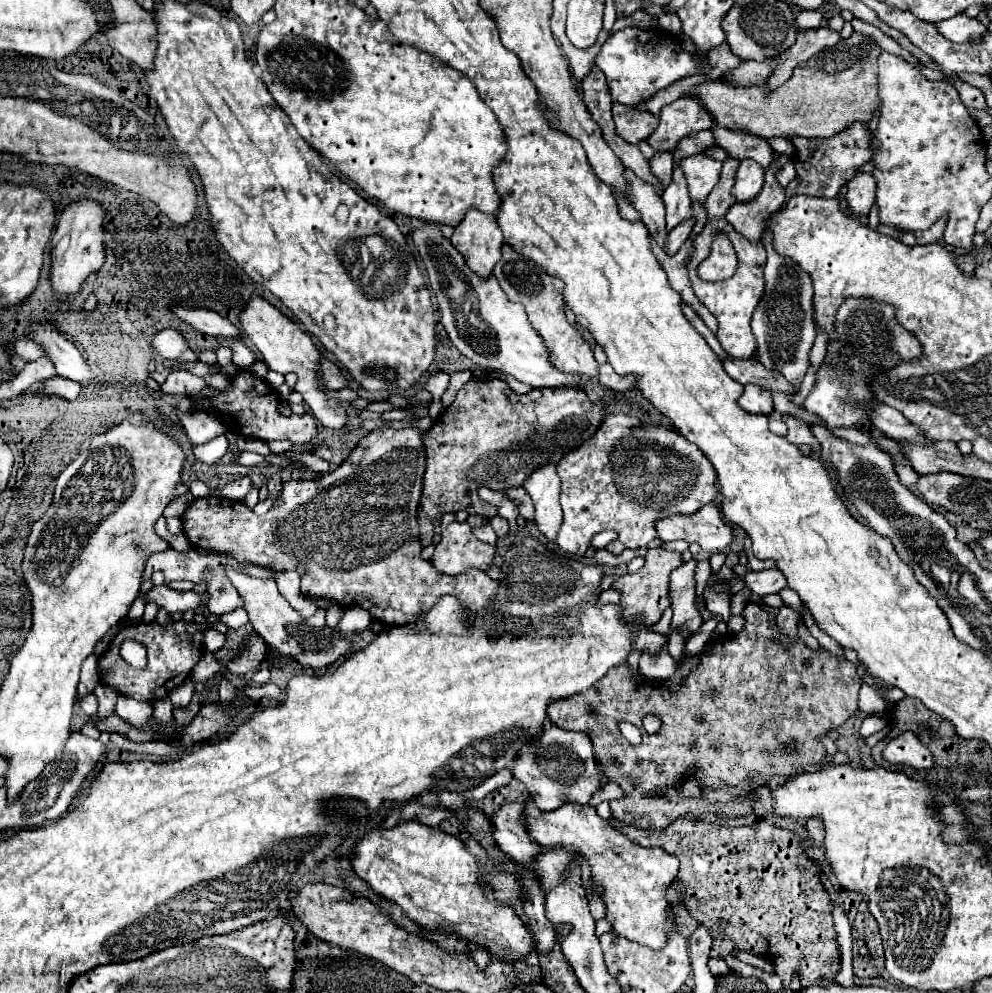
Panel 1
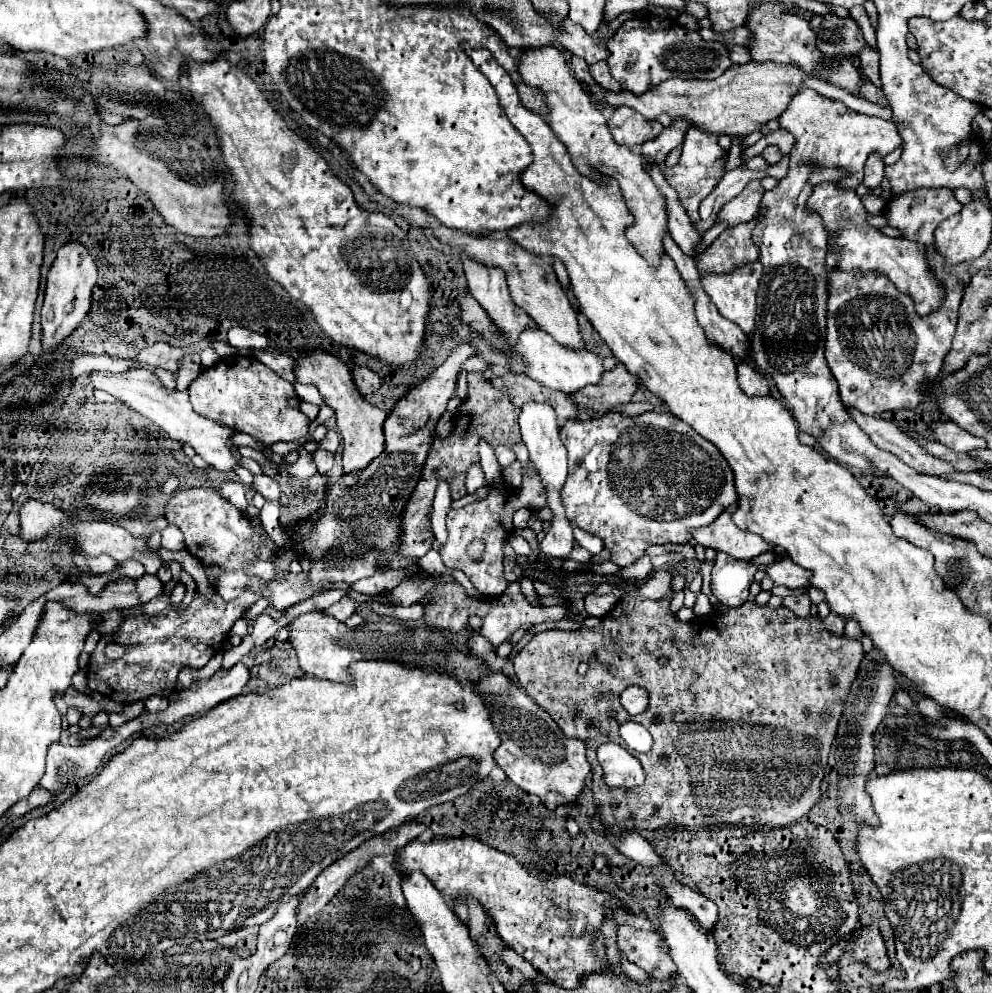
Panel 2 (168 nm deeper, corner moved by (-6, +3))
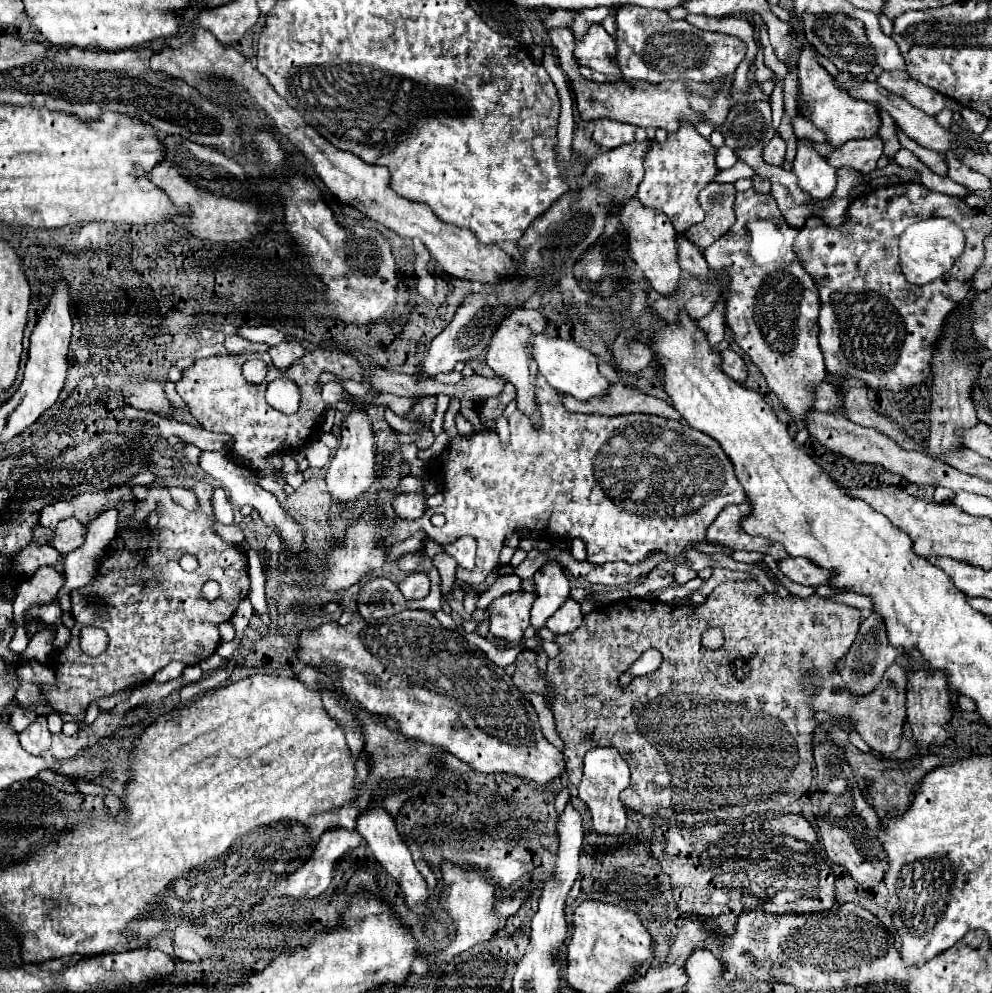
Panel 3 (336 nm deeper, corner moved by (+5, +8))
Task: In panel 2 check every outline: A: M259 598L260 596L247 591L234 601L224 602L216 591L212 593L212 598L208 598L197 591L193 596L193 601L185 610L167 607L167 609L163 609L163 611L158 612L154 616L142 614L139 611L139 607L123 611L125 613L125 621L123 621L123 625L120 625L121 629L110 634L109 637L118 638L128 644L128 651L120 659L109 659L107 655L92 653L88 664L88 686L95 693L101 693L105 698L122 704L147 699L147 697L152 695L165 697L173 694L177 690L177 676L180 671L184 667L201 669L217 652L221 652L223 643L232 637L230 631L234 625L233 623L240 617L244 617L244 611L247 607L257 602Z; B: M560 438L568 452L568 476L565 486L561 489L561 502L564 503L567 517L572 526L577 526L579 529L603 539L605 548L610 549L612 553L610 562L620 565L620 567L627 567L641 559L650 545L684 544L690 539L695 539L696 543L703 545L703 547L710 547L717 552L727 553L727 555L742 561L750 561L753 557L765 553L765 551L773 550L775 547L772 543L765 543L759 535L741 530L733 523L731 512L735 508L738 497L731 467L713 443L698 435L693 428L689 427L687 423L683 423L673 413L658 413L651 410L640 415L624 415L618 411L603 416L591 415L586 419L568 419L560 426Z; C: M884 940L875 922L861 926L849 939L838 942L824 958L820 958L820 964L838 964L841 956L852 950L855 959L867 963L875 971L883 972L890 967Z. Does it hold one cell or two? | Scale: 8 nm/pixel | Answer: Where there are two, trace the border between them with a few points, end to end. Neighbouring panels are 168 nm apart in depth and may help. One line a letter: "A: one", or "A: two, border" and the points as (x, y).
A: one
B: two, border (734, 505), (732, 504), (724, 509), (708, 524), (694, 527), (689, 532), (692, 538)
C: one

